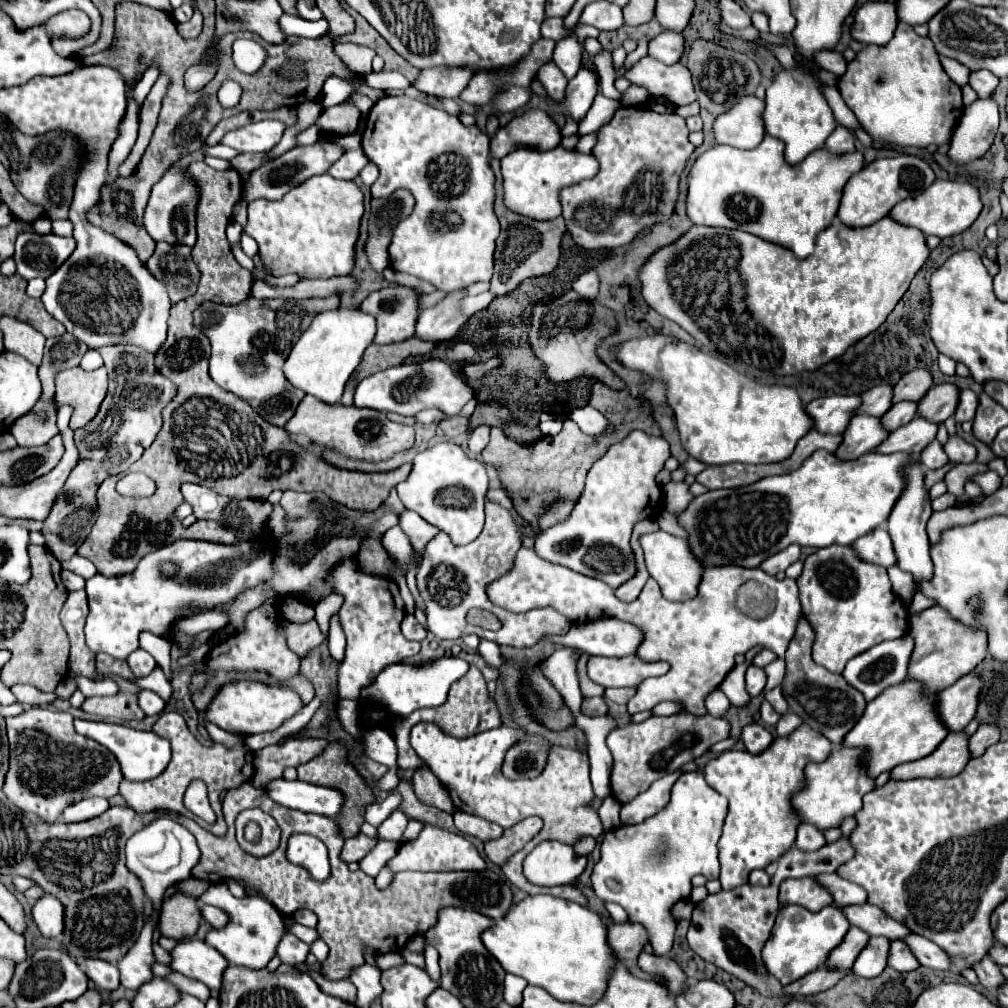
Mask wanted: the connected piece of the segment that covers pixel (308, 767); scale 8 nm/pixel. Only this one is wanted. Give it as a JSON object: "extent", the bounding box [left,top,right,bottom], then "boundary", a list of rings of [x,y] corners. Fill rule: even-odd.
{"extent":[296,742,372,838],"boundary":[[[332,742],[320,756],[312,758],[310,762],[300,764],[296,770],[298,770],[298,780],[310,782],[310,784],[316,784],[316,786],[328,786],[328,788],[340,790],[344,794],[344,806],[342,806],[340,814],[336,816],[336,824],[340,826],[342,838],[350,838],[352,834],[358,834],[360,826],[364,822],[362,810],[364,810],[364,806],[372,804],[372,792],[364,784],[364,780],[360,778],[360,774],[348,764],[348,752],[346,752],[346,748],[340,742]]]}

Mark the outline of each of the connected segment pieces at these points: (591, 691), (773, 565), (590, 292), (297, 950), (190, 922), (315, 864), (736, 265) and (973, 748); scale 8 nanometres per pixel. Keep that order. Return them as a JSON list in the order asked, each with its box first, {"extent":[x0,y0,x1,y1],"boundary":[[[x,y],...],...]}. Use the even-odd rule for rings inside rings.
[{"extent":[576,654,604,698],"boundary":[[[582,654],[578,664],[576,664],[576,672],[578,672],[578,680],[580,680],[580,692],[584,698],[588,696],[602,696],[604,692],[604,686],[592,682],[588,676],[586,676],[586,660],[588,660],[588,654]]]},{"extent":[760,546,800,576],"boundary":[[[788,546],[788,550],[782,550],[780,554],[774,554],[772,558],[766,558],[764,564],[760,564],[760,568],[770,574],[776,576],[778,572],[786,570],[790,564],[794,564],[800,558],[800,546]]]},{"extent":[572,272,598,300],"boundary":[[[584,272],[582,276],[576,278],[576,282],[572,282],[572,290],[578,292],[582,298],[590,298],[594,300],[598,294],[598,276],[596,272]]]},{"extent":[278,934,310,966],"boundary":[[[284,934],[282,942],[278,944],[278,956],[284,964],[290,964],[290,966],[298,966],[298,964],[304,964],[306,960],[306,954],[308,954],[310,946],[302,940],[298,940],[294,934]]]},{"extent":[158,894,200,940],"boundary":[[[176,894],[162,904],[162,914],[158,922],[158,930],[166,938],[186,940],[194,936],[200,924],[200,910],[194,906],[196,900]]]},{"extent":[286,834,330,882],"boundary":[[[292,834],[292,838],[288,840],[286,857],[292,864],[298,864],[304,870],[308,870],[312,880],[316,882],[328,880],[330,862],[326,846],[318,838],[306,834]]]},{"extent":[640,216,930,382],"boundary":[[[888,216],[858,230],[844,224],[828,226],[818,234],[812,256],[804,260],[794,258],[782,246],[774,246],[742,230],[692,226],[676,242],[656,250],[648,258],[640,268],[640,284],[644,300],[660,316],[682,326],[708,352],[740,374],[768,382],[780,376],[818,370],[874,332],[904,296],[928,254],[930,250],[920,230],[900,226]]]},{"extent":[968,726,1000,758],"boundary":[[[980,726],[968,740],[968,750],[972,758],[978,758],[984,754],[984,750],[1000,740],[1000,732],[996,726]]]}]

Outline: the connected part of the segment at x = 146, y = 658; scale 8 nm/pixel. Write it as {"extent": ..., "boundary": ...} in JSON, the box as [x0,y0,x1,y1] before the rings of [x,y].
{"extent":[128,648,156,678],"boundary":[[[138,648],[138,650],[134,650],[134,652],[128,656],[128,664],[130,664],[132,672],[134,672],[138,678],[142,678],[142,676],[148,676],[148,674],[154,670],[156,660],[154,660],[146,650]]]}

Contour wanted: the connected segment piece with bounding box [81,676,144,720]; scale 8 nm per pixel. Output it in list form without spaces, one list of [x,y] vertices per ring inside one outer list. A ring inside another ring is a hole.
[[[112,676],[120,682],[122,692],[118,696],[95,696],[86,698],[81,708],[84,712],[102,716],[102,718],[118,718],[118,720],[142,720],[144,712],[136,704],[136,686],[124,682],[118,676]]]

